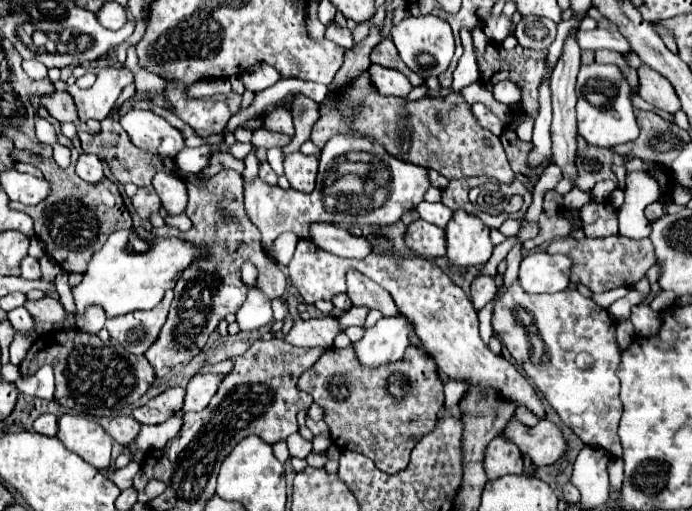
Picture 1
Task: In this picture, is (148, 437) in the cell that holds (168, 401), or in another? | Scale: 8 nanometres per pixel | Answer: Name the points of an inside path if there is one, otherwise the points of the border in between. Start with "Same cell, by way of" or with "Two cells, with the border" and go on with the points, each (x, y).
Two cells, with the border (141, 425), (157, 425), (160, 423), (164, 423), (164, 421), (167, 421), (168, 419), (170, 419), (170, 417), (174, 416)

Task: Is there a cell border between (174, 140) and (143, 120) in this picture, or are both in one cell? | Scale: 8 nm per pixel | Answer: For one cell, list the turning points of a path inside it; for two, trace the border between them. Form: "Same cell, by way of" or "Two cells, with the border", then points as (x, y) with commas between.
Same cell, by way of (175, 136)

